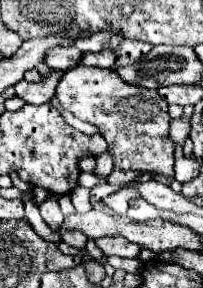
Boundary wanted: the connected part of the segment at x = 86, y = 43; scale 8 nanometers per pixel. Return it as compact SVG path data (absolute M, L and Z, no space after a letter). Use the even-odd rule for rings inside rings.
M104 30L104 32L98 32L96 36L88 36L88 38L82 38L82 42L78 40L74 46L76 46L80 52L98 52L98 50L102 50L104 42L108 42L112 36L114 36L112 32Z

